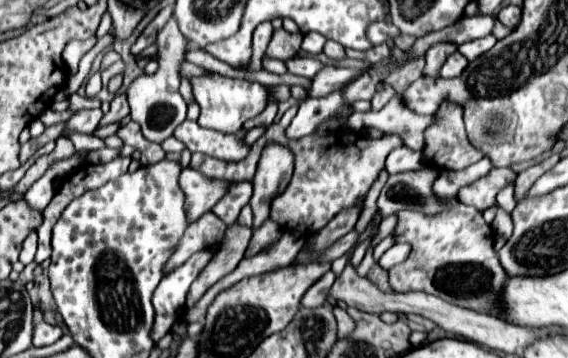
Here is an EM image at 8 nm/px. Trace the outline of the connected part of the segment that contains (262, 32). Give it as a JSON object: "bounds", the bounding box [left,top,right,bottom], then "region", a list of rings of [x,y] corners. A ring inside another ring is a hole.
{"bounds":[246,21,274,71],"region":[[[270,21],[260,23],[260,25],[256,27],[256,31],[254,31],[254,45],[252,45],[254,55],[252,55],[252,61],[250,61],[250,65],[248,65],[246,69],[258,71],[260,59],[262,59],[262,55],[266,53],[266,47],[268,47],[268,43],[270,43],[270,39],[272,39],[272,33],[274,33],[274,27],[272,27]]]}

